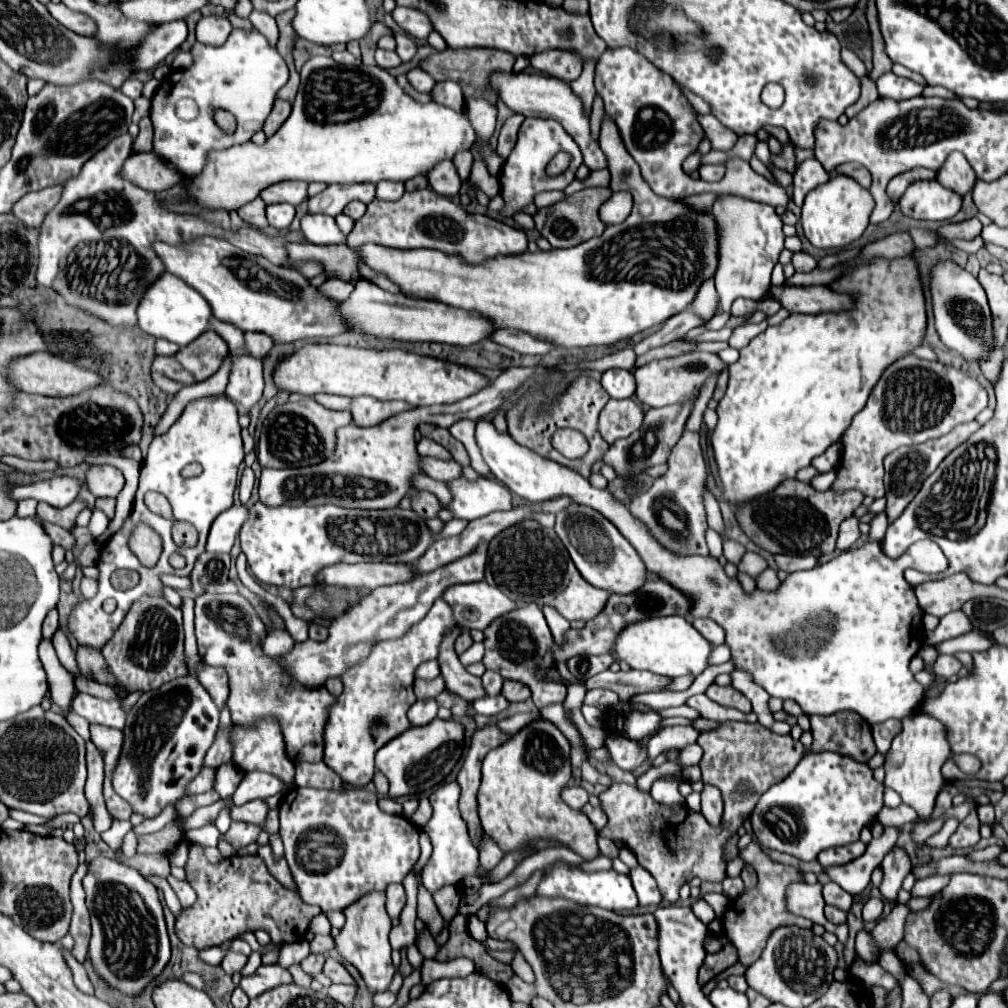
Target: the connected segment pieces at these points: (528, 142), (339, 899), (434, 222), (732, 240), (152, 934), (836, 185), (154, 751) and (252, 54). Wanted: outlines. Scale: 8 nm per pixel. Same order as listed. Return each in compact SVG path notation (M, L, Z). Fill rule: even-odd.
M526 118L520 126L520 134L518 134L518 142L512 150L512 154L508 156L508 160L504 162L498 180L500 180L500 194L504 198L504 208L502 208L502 216L512 218L516 212L522 212L528 204L534 204L534 196L540 192L548 192L548 190L564 190L572 180L574 180L574 172L578 170L578 166L582 164L582 152L578 148L578 144L572 140L572 136L562 128L562 124L554 122L554 120L542 120L542 118ZM558 152L568 152L572 154L572 164L570 168L560 174L560 176L546 176L546 166L548 162L558 154Z
M292 788L288 790L284 796L282 796L282 802L280 802L280 838L284 842L284 852L286 852L286 862L290 866L290 872L292 872L292 878L298 886L298 892L300 892L300 898L306 902L306 904L316 904L322 908L322 912L330 912L330 910L344 910L346 906L358 902L362 896L370 894L370 892L384 892L388 884L392 882L402 882L404 876L412 870L412 866L418 862L420 858L420 846L418 846L418 828L406 820L404 816L392 816L392 814L386 814L378 808L378 796L374 792L370 792L368 788L342 788L338 792L334 790L316 790L316 788Z
M430 188L406 192L396 202L374 198L368 204L366 214L356 220L346 244L350 248L362 248L364 244L378 244L400 250L434 248L446 254L460 254L470 264L482 264L484 260L496 258L500 254L524 254L528 250L524 230L512 228L482 214L468 214L450 198L434 194Z
M720 196L712 208L720 230L720 262L714 276L718 302L724 312L736 298L762 300L770 290L770 274L784 250L782 220L772 206L740 196Z
M98 856L88 864L82 884L92 920L90 960L94 972L110 988L128 998L136 998L162 974L170 960L170 940L156 886L142 878L138 870L118 862L116 858L104 856Z
M830 176L830 180L812 192L808 192L804 206L802 206L802 228L804 236L810 240L812 246L820 250L842 250L856 242L864 230L868 228L868 218L874 208L874 200L866 188L862 188L856 180L848 176Z
M188 676L174 678L156 690L148 690L130 708L124 728L124 748L114 770L114 790L134 812L154 818L186 792L186 784L202 770L206 750L218 730L220 710L208 690Z
M236 28L222 46L194 42L194 62L190 68L174 70L164 78L152 98L150 120L154 126L154 152L174 164L186 178L194 178L206 166L206 156L212 150L224 150L236 144L246 144L262 130L276 92L288 82L288 66L278 50L258 30ZM190 96L198 108L198 118L184 122L174 114L174 102ZM226 110L236 118L236 130L226 132L214 122L214 112Z

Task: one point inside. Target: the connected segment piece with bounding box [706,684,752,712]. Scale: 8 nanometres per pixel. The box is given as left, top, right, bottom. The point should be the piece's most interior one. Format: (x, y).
(726, 695)

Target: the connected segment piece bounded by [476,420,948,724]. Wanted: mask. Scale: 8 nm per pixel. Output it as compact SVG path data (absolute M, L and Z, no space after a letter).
M480 420L476 424L476 442L494 478L502 482L508 490L518 494L520 498L526 498L528 502L536 504L536 502L544 502L544 500L568 494L572 502L586 504L598 510L600 514L604 514L622 532L622 536L636 548L636 552L642 556L650 572L660 574L664 580L668 580L676 588L682 588L682 592L694 596L694 610L688 616L690 620L702 618L702 616L718 620L718 624L726 630L726 644L732 650L732 660L736 662L736 668L752 672L754 682L764 690L768 690L770 696L792 698L800 704L800 708L806 714L828 716L838 710L852 710L852 712L858 712L870 724L908 716L922 702L924 688L914 680L914 674L908 668L910 660L918 654L924 640L922 608L918 606L914 588L904 580L904 570L914 568L918 572L938 574L948 568L948 560L944 552L938 548L938 544L930 540L920 540L912 544L912 548L902 558L896 558L896 560L888 558L876 542L878 536L886 532L884 512L880 512L870 522L872 542L868 542L860 550L848 550L812 570L794 572L780 584L776 592L754 590L750 596L746 596L742 592L740 582L730 580L716 558L674 556L672 552L664 550L648 534L646 526L640 520L632 518L628 508L622 502L614 500L608 490L592 488L590 482L578 472L566 466L560 466L552 460L546 460L536 452L520 446L508 432L500 434L492 422Z

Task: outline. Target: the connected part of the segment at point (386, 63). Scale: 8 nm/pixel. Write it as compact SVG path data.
M378 49L375 52L375 60L378 66L384 69L390 69L399 66L402 61L395 51L387 51L379 49L379 57L378 57Z

